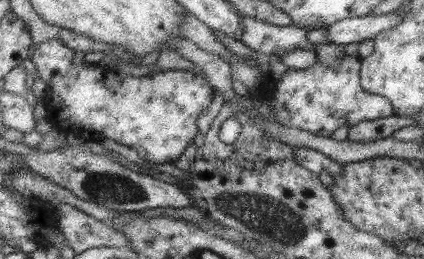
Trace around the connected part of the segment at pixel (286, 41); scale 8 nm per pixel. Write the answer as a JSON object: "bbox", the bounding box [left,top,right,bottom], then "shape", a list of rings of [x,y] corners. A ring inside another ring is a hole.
{"bbox":[239,16,315,57],"shape":[[[241,16],[241,25],[239,41],[258,53],[280,57],[292,49],[315,49],[315,44],[308,41],[303,28],[274,26],[247,16]]]}

